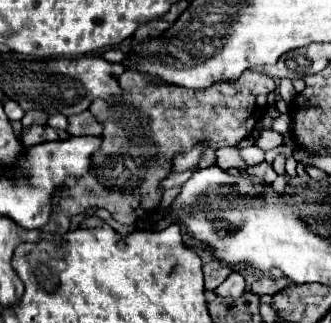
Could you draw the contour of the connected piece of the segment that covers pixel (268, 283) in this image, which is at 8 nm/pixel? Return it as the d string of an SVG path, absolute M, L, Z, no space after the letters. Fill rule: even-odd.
M261 277L261 279L257 279L253 285L251 285L251 291L255 293L255 295L275 295L277 291L281 291L281 289L285 289L285 287L289 287L291 285L291 279L287 279L287 277L283 277L283 279L271 279L271 277Z

